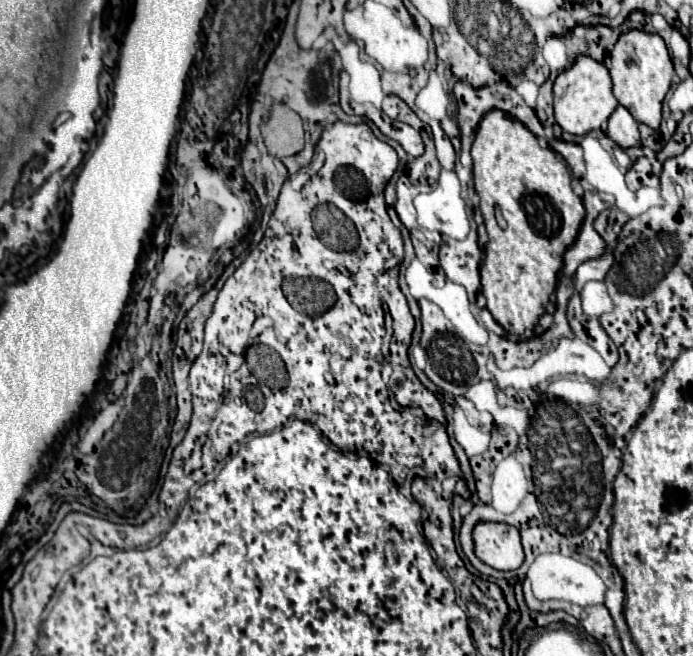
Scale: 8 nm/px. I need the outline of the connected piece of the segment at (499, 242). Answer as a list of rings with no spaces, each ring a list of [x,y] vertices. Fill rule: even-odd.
[[[490,110],[482,118],[472,144],[472,160],[474,188],[480,196],[480,212],[488,230],[488,244],[484,248],[484,260],[480,266],[484,296],[494,320],[508,332],[522,336],[528,328],[534,328],[538,318],[546,312],[546,304],[556,288],[558,272],[562,268],[562,254],[574,242],[586,212],[582,200],[572,190],[566,162],[552,148],[542,148],[538,138],[520,120],[506,116],[506,112]],[[494,204],[500,204],[506,228],[498,226]]]

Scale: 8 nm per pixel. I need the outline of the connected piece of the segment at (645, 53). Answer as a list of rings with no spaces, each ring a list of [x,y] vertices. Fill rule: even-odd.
[[[636,28],[620,34],[612,48],[608,70],[614,82],[616,100],[628,108],[638,122],[644,122],[650,128],[658,128],[662,118],[662,100],[674,78],[674,64],[662,36]]]

